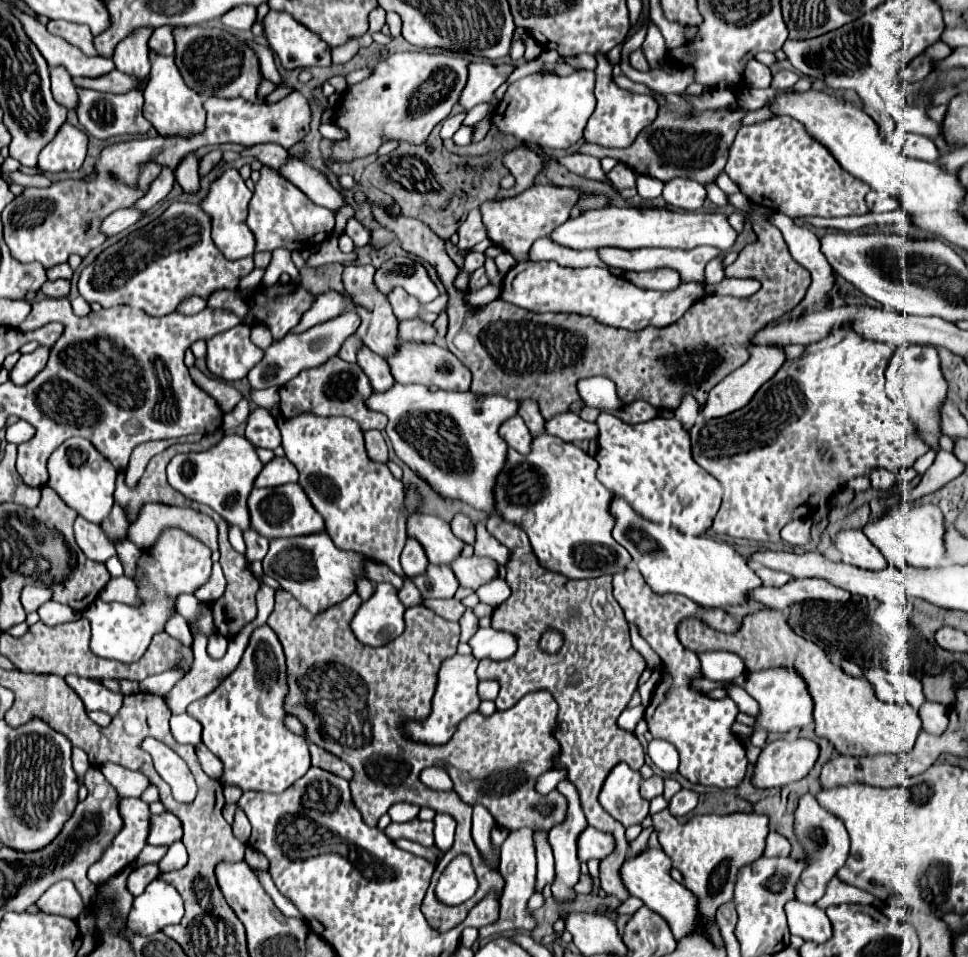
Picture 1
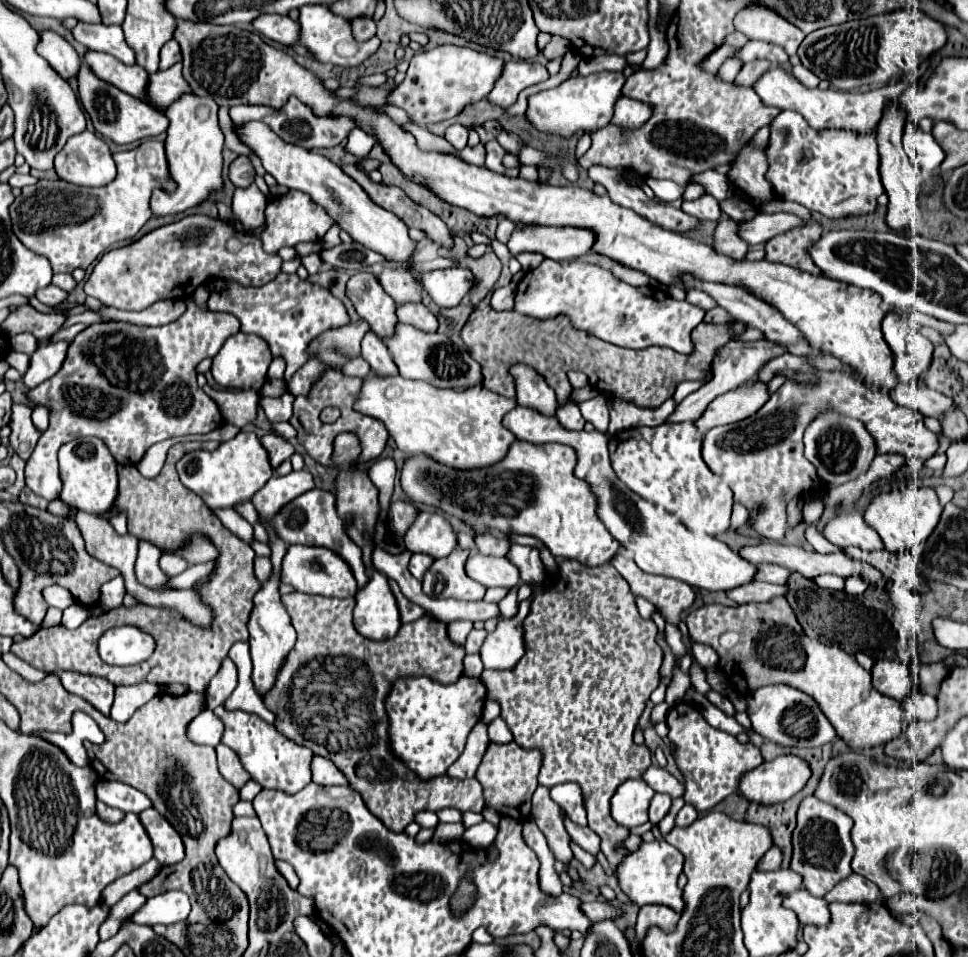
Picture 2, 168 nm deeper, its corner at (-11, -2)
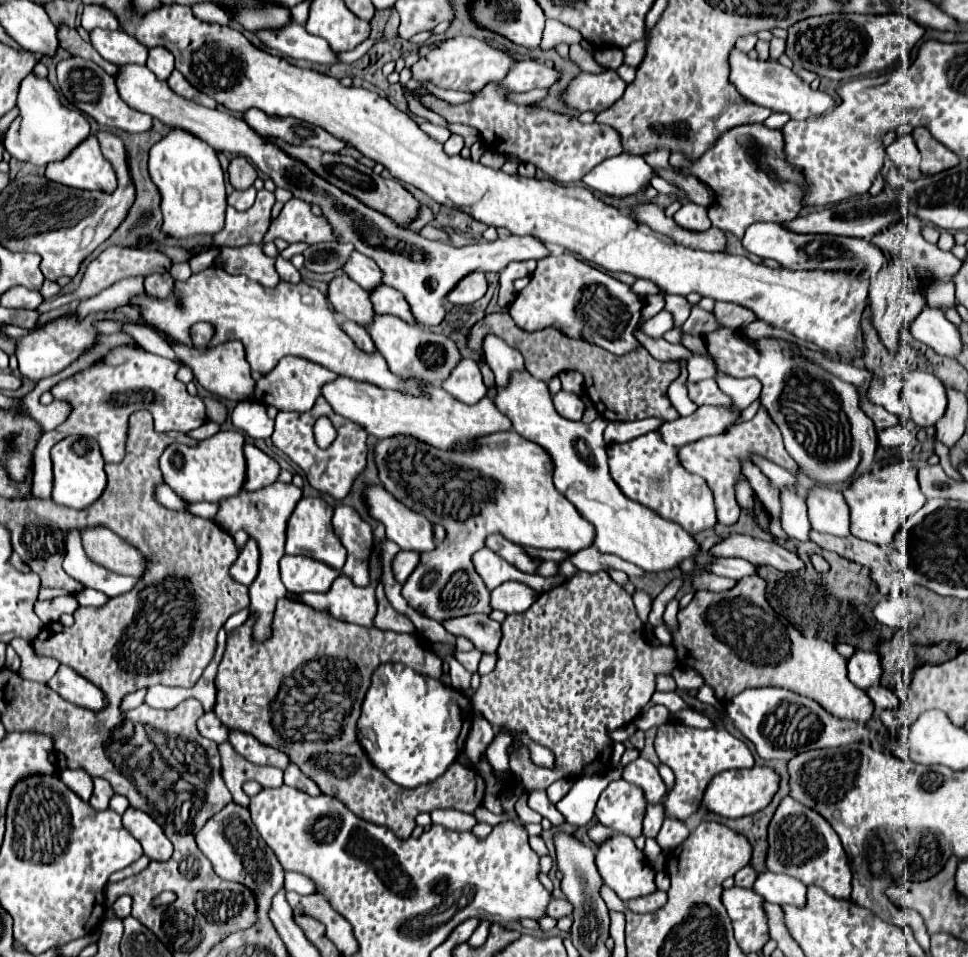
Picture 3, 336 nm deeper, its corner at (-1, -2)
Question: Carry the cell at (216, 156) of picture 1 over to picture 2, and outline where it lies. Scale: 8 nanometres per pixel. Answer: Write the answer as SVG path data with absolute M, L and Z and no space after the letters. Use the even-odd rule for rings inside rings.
M240 155L236 157L232 163L230 163L230 171L228 171L228 177L230 181L236 185L236 187L246 187L254 181L254 169L250 165L250 159Z

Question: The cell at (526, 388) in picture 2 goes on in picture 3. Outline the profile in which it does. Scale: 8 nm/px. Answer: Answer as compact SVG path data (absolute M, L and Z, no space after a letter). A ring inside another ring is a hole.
M496 335L484 337L482 349L484 349L486 363L490 365L490 369L496 375L496 385L506 385L512 371L524 369L524 359L522 359L520 351L510 347L506 341L502 341Z

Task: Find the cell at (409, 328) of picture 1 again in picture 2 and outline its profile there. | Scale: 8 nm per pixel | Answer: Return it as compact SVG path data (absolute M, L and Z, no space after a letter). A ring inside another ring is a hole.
M400 305L396 309L396 315L400 319L400 323L406 323L406 325L412 325L420 331L426 331L426 333L434 333L438 329L438 321L436 317L422 305Z

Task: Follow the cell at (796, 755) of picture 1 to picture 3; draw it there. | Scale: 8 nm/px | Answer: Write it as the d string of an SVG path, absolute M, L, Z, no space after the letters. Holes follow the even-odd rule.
M752 767L752 769L738 769L738 771L724 771L718 773L710 785L704 791L704 797L700 801L700 807L704 807L710 813L716 813L720 817L728 817L728 819L738 819L738 817L746 817L752 813L758 813L760 809L764 809L768 805L768 801L772 801L776 787L778 787L778 775L774 769L770 767Z

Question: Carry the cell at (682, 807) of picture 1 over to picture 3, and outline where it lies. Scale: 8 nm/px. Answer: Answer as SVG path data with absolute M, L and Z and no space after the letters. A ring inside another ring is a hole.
M666 819L662 823L662 829L660 833L656 835L656 843L660 845L660 849L664 853L670 853L676 849L676 845L680 845L686 837L690 835L688 827L682 823L682 821L672 821L672 819Z

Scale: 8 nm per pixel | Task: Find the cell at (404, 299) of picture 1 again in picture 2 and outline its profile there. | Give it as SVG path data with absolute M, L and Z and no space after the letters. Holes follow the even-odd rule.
M382 269L378 275L384 291L396 301L396 305L420 303L422 301L422 285L410 271L404 269Z

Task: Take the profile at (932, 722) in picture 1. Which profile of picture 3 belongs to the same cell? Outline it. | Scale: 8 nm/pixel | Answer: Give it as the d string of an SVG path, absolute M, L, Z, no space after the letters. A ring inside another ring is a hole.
M874 685L874 687L868 687L866 689L866 695L870 697L870 701L874 703L874 707L880 711L880 709L896 709L896 705L900 705L900 699L888 691L886 687L882 685Z

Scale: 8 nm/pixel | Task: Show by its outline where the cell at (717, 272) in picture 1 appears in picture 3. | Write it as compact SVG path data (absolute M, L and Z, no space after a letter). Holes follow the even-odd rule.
M762 123L740 125L728 129L720 139L698 159L688 159L684 153L670 153L670 165L684 169L714 191L714 203L708 207L708 217L714 227L742 237L750 223L774 221L788 223L798 217L804 207L806 181L804 173L786 161L784 135Z

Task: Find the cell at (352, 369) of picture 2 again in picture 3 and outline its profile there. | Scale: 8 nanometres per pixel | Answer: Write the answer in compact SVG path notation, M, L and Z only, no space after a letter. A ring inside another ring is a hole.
M284 357L280 359L280 363L266 375L262 375L256 381L256 389L254 389L254 399L262 405L272 405L278 411L296 411L296 413L306 413L314 407L320 389L324 387L324 383L334 381L338 375L308 361L302 357Z

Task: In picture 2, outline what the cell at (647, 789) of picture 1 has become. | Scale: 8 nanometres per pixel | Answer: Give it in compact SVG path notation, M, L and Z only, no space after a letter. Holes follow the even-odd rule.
M656 793L650 801L650 821L658 823L668 813L670 803L672 803L672 799L668 793Z

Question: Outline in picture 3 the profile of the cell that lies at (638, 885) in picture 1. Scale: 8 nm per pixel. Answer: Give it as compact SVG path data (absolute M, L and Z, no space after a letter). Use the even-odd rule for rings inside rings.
M614 833L604 843L598 845L596 865L598 865L598 871L604 879L604 883L608 887L612 887L622 901L630 901L634 897L642 897L642 895L656 891L654 873L652 873L652 867L648 865L648 861L644 859L644 853L638 851L634 841L630 837L624 837L622 833Z

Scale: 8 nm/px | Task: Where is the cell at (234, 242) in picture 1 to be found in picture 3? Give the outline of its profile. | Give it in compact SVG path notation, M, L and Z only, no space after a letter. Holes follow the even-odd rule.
M250 187L246 191L234 191L232 195L228 195L228 205L232 205L236 211L246 211L252 207L256 199L256 187Z

